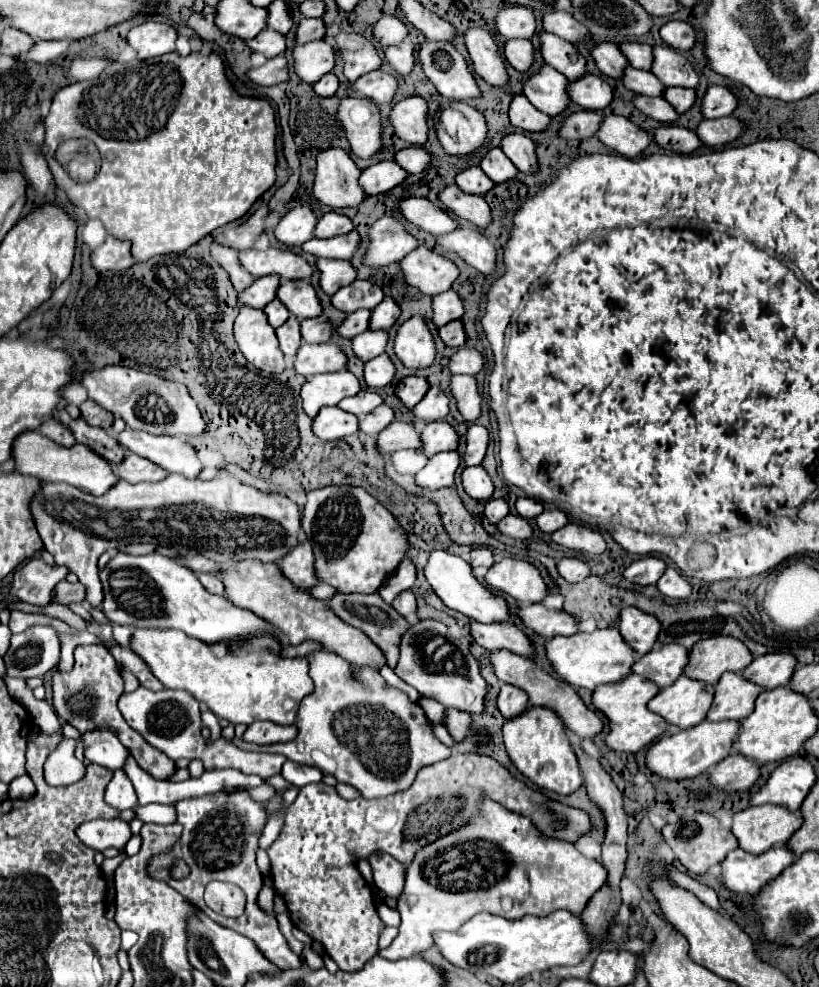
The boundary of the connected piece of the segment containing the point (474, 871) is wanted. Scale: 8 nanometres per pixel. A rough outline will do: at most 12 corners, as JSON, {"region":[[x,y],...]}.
{"region":[[486,798],[406,870],[378,954],[478,912],[580,914],[606,870]]}

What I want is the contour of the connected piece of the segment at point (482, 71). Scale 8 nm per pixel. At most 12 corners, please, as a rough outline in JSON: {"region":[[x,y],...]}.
{"region":[[482,28],[466,32],[474,72],[494,88],[510,80],[492,36]]}

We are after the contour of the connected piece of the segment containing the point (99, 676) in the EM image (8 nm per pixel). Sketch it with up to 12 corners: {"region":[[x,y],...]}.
{"region":[[76,646],[74,668],[54,672],[54,710],[80,732],[114,728],[154,778],[174,760],[118,712],[124,692],[110,650]]}

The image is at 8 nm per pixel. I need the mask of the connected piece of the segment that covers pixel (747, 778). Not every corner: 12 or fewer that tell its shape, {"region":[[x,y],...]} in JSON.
{"region":[[726,756],[710,780],[726,792],[748,790],[760,764]]}

